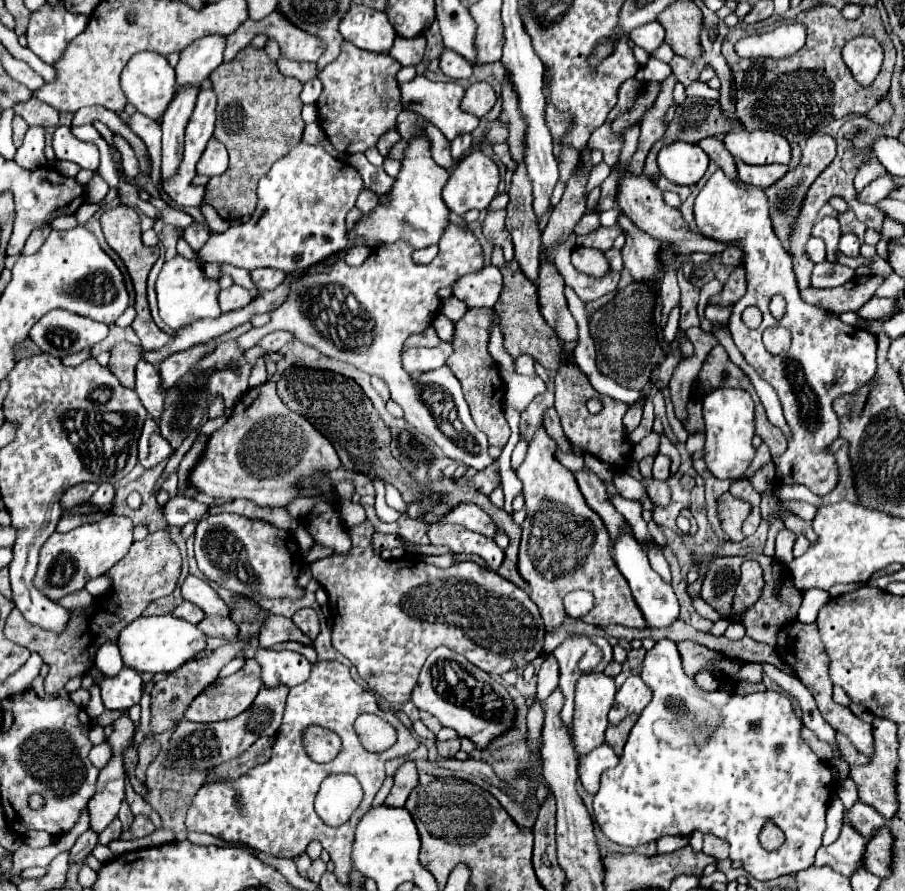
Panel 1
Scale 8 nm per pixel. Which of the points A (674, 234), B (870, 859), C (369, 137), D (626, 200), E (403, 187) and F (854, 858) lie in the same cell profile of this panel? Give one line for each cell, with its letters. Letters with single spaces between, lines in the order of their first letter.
A D
B
C
E
F

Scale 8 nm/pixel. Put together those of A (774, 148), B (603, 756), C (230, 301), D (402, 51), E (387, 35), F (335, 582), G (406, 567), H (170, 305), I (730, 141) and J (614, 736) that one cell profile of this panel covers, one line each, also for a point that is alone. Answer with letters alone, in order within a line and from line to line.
A I
B
C
D
E
F G
H
J

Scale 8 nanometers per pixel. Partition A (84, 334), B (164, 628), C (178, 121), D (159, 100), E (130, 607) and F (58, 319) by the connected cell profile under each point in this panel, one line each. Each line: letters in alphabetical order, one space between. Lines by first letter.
A F
B
C
D
E

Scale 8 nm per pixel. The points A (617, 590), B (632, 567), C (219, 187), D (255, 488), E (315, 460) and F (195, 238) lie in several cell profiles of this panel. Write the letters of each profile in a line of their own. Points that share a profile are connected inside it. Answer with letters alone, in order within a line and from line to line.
A
B
C
D E
F

